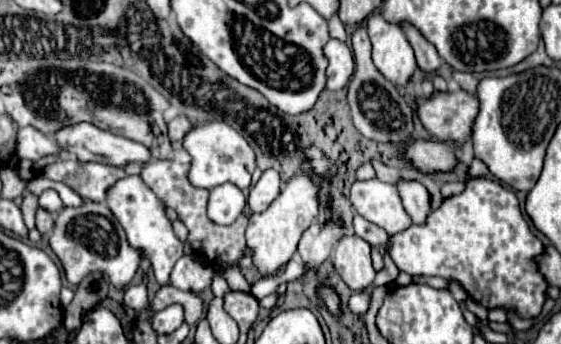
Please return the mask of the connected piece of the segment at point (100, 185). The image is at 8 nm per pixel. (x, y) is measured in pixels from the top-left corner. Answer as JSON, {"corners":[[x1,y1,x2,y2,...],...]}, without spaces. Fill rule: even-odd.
{"corners":[[57,160,43,170,43,176,67,184,85,200,105,202,105,190,127,174,123,168,99,162,81,164,79,160]]}

